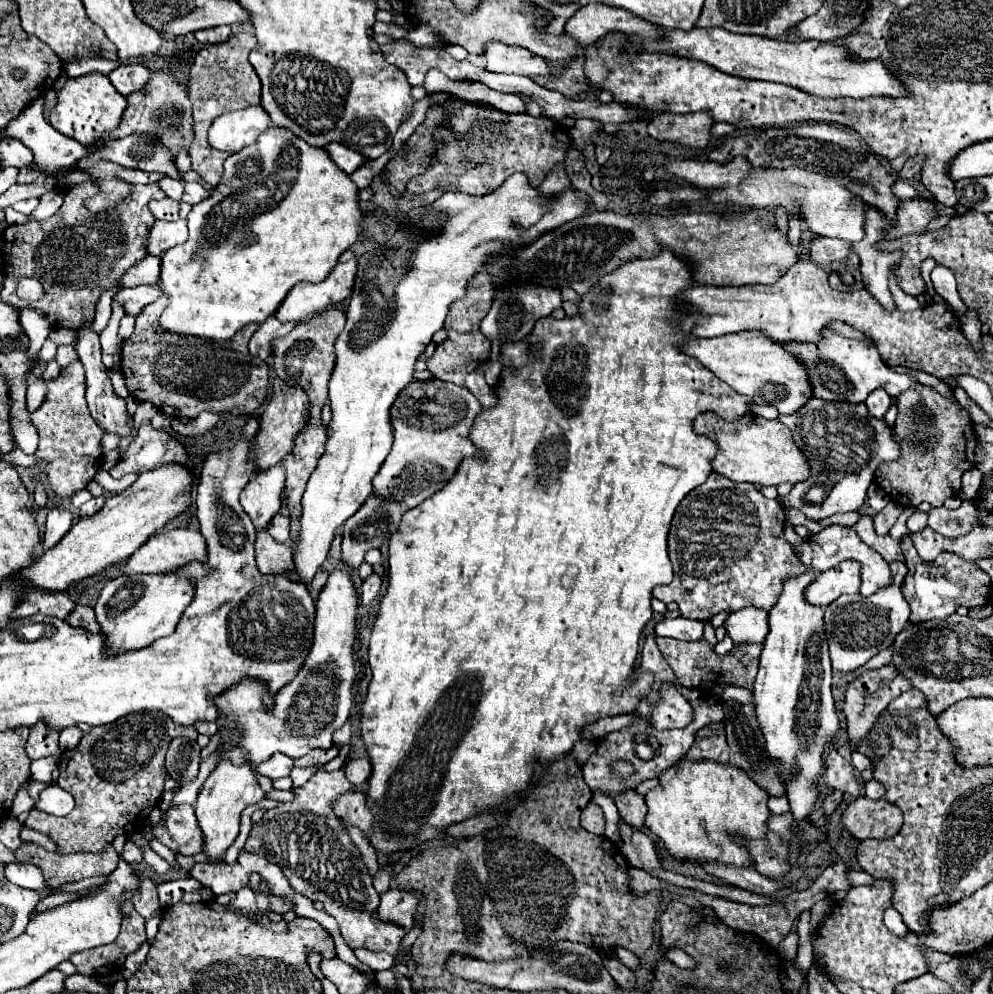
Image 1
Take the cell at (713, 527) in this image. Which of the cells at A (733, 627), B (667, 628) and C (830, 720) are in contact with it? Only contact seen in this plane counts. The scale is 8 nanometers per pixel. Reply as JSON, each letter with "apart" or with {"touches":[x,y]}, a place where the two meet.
{"A":{"touches":[750,607]},"B":{"touches":[691,618]},"C":{"touches":[781,587]}}

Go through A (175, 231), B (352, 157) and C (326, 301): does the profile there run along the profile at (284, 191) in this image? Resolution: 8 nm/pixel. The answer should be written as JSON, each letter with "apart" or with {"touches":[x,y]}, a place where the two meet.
{"A":{"touches":[180,243]},"B":{"touches":[335,163]},"C":{"touches":[309,282]}}

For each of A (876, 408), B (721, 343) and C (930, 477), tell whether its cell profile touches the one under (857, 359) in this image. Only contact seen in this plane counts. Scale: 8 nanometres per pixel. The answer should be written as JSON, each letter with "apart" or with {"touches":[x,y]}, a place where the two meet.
{"A":{"touches":[876,389]},"B":{"touches":[799,363]},"C":{"touches":[907,390]}}

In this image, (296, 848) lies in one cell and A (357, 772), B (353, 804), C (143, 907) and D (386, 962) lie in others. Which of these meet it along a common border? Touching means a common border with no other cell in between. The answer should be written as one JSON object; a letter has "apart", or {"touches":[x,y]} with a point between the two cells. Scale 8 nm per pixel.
{"A":{"touches":[348,779]},"B":{"touches":[334,803]},"C":"apart","D":{"touches":[376,951]}}

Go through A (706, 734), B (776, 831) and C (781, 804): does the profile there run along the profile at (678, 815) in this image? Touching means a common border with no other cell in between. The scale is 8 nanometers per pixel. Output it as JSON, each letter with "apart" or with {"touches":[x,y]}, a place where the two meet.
{"A":{"touches":[705,759]},"B":{"touches":[756,838]},"C":{"touches":[769,806]}}

